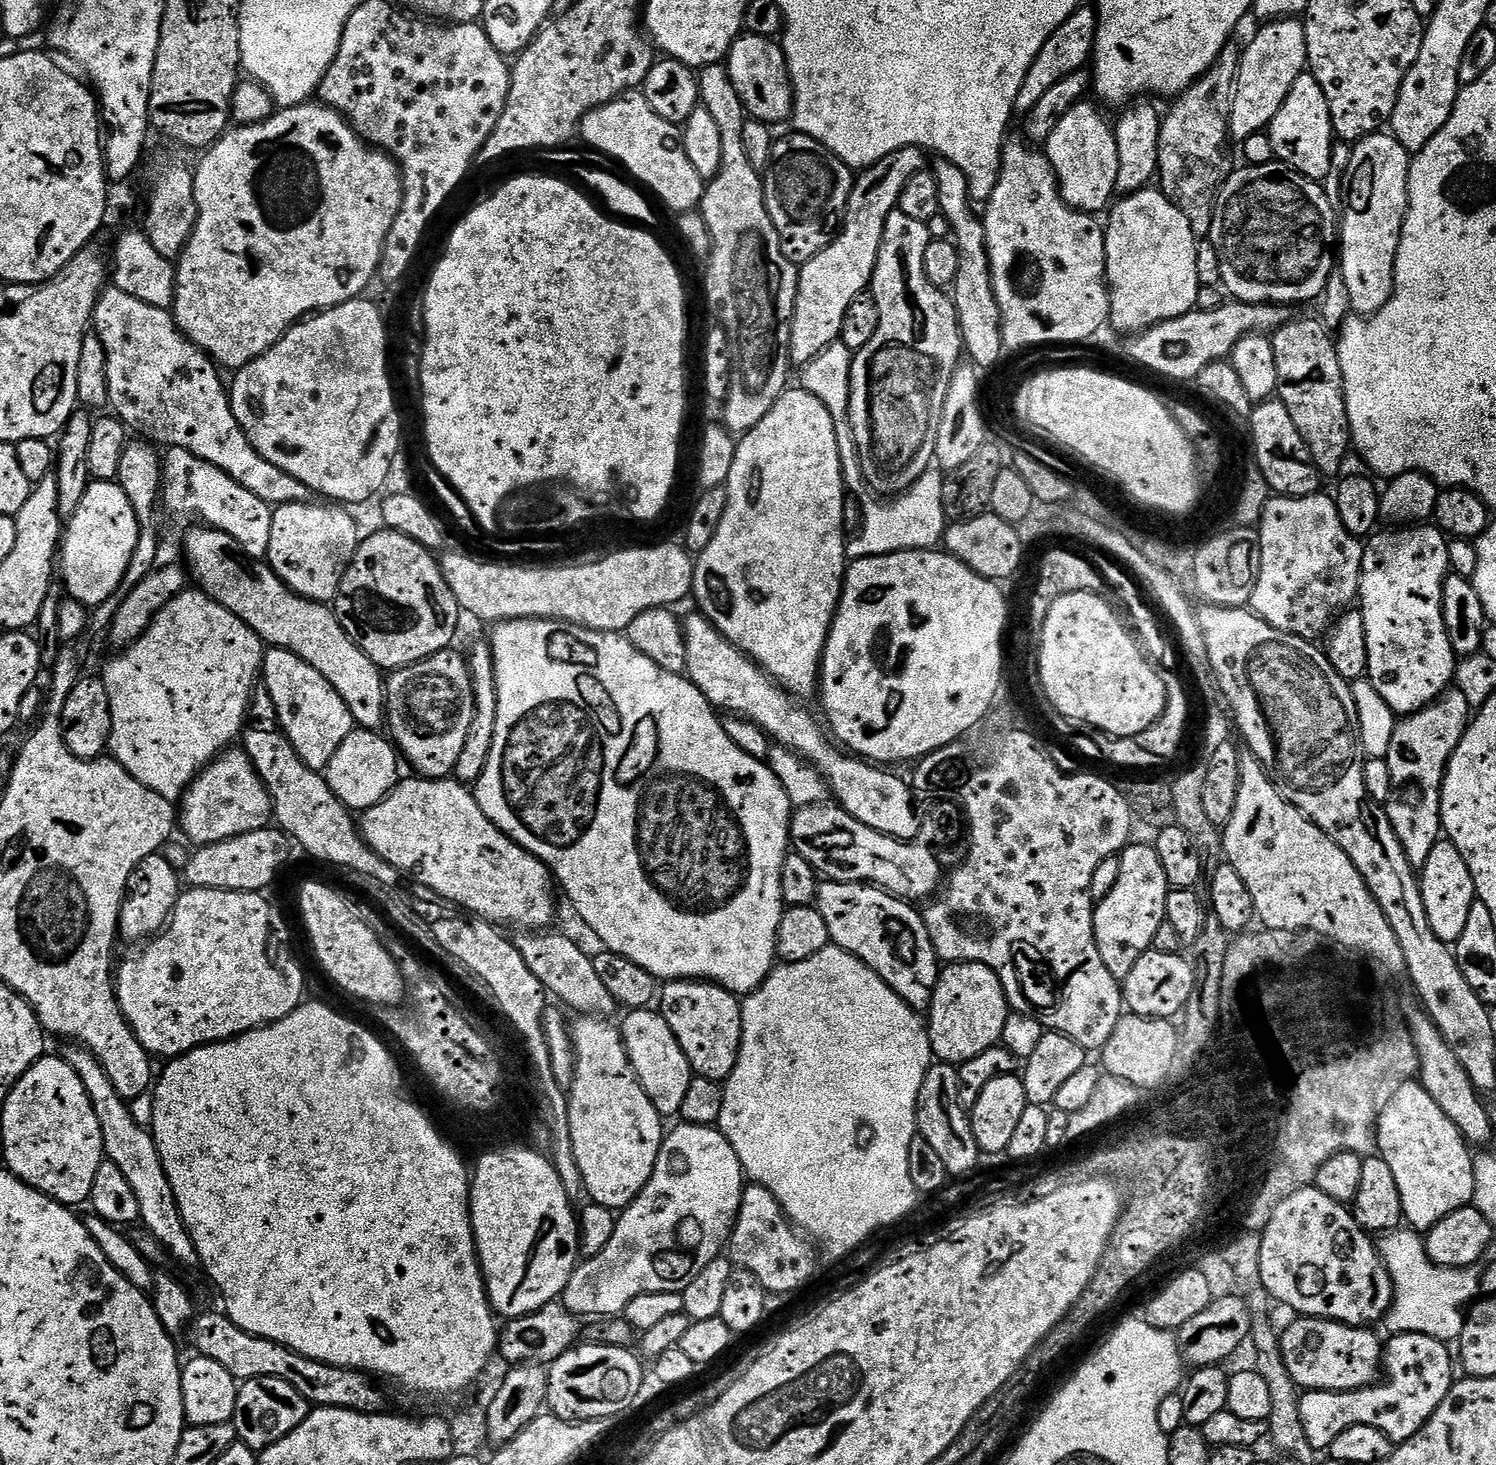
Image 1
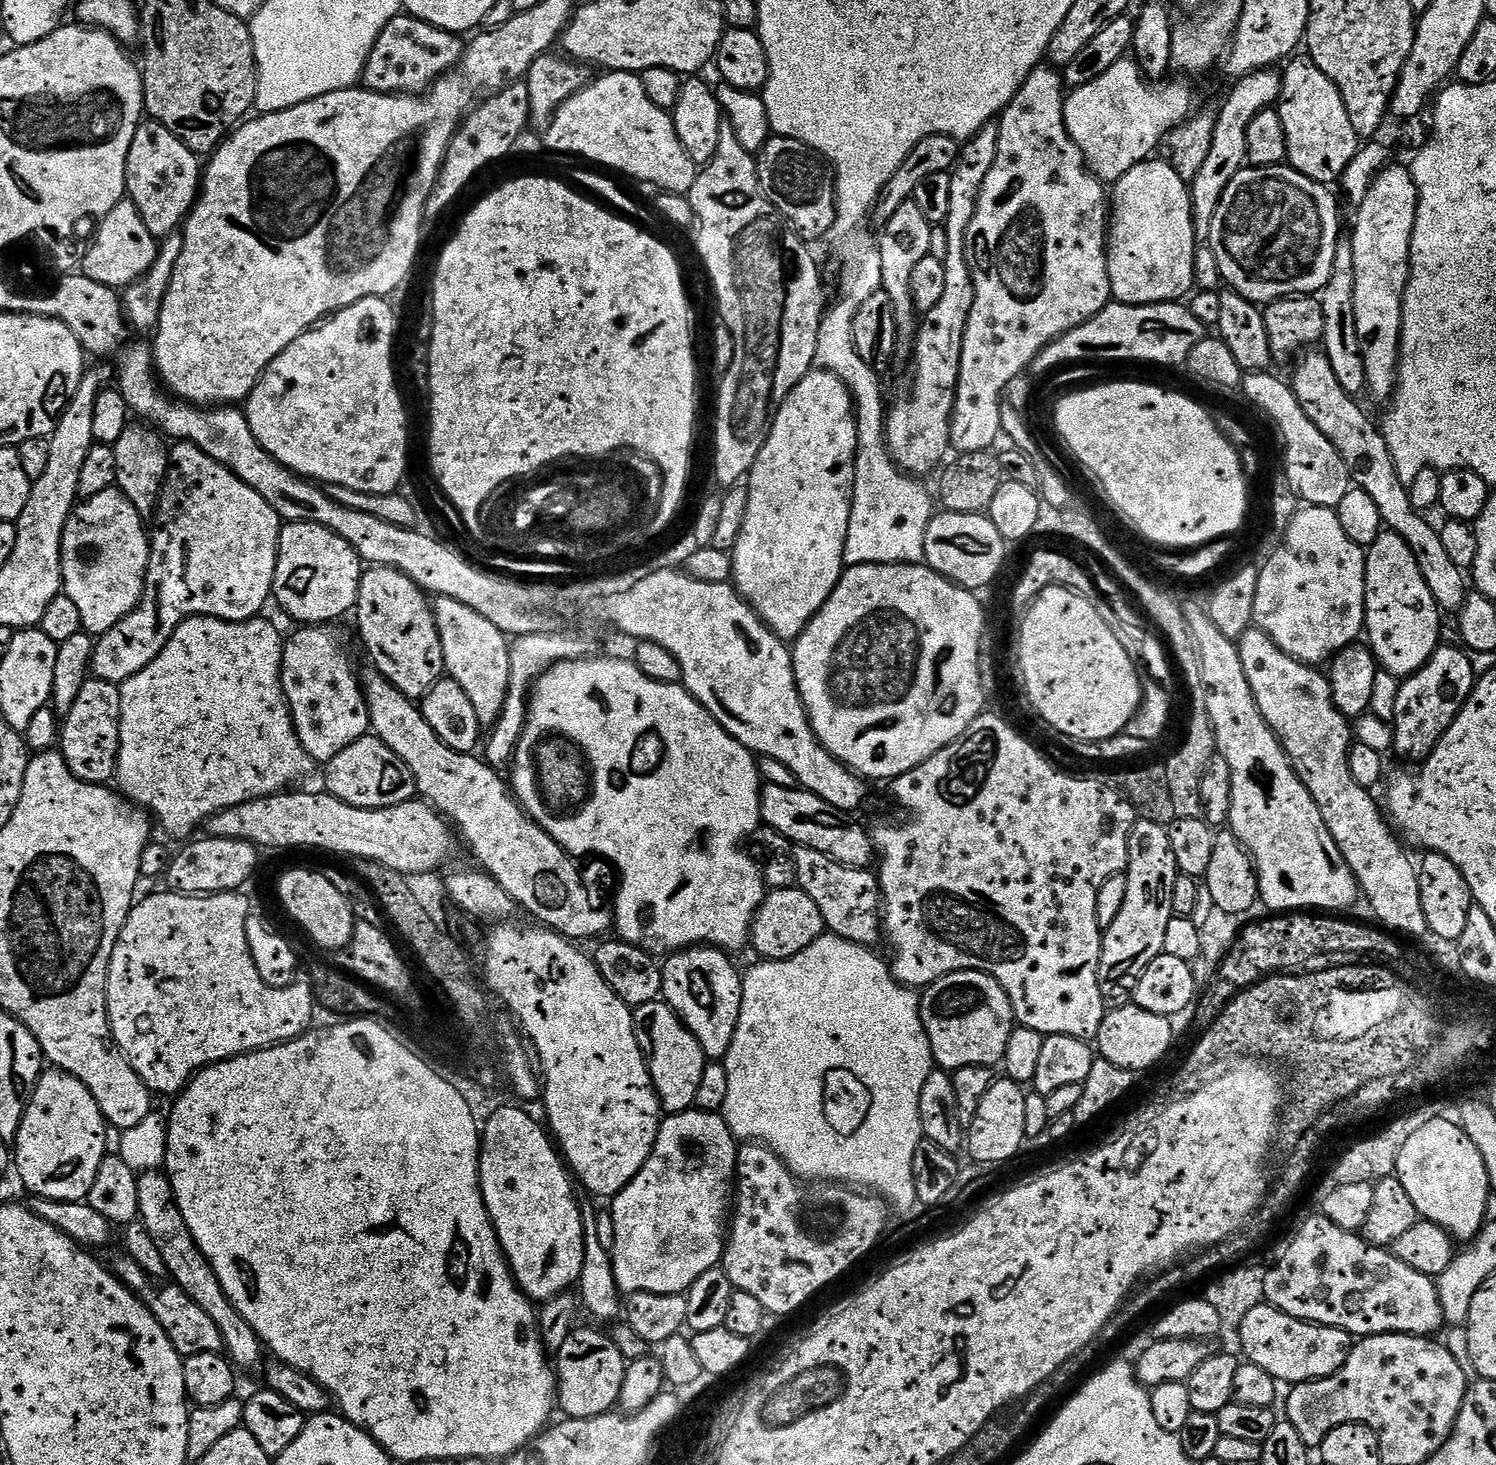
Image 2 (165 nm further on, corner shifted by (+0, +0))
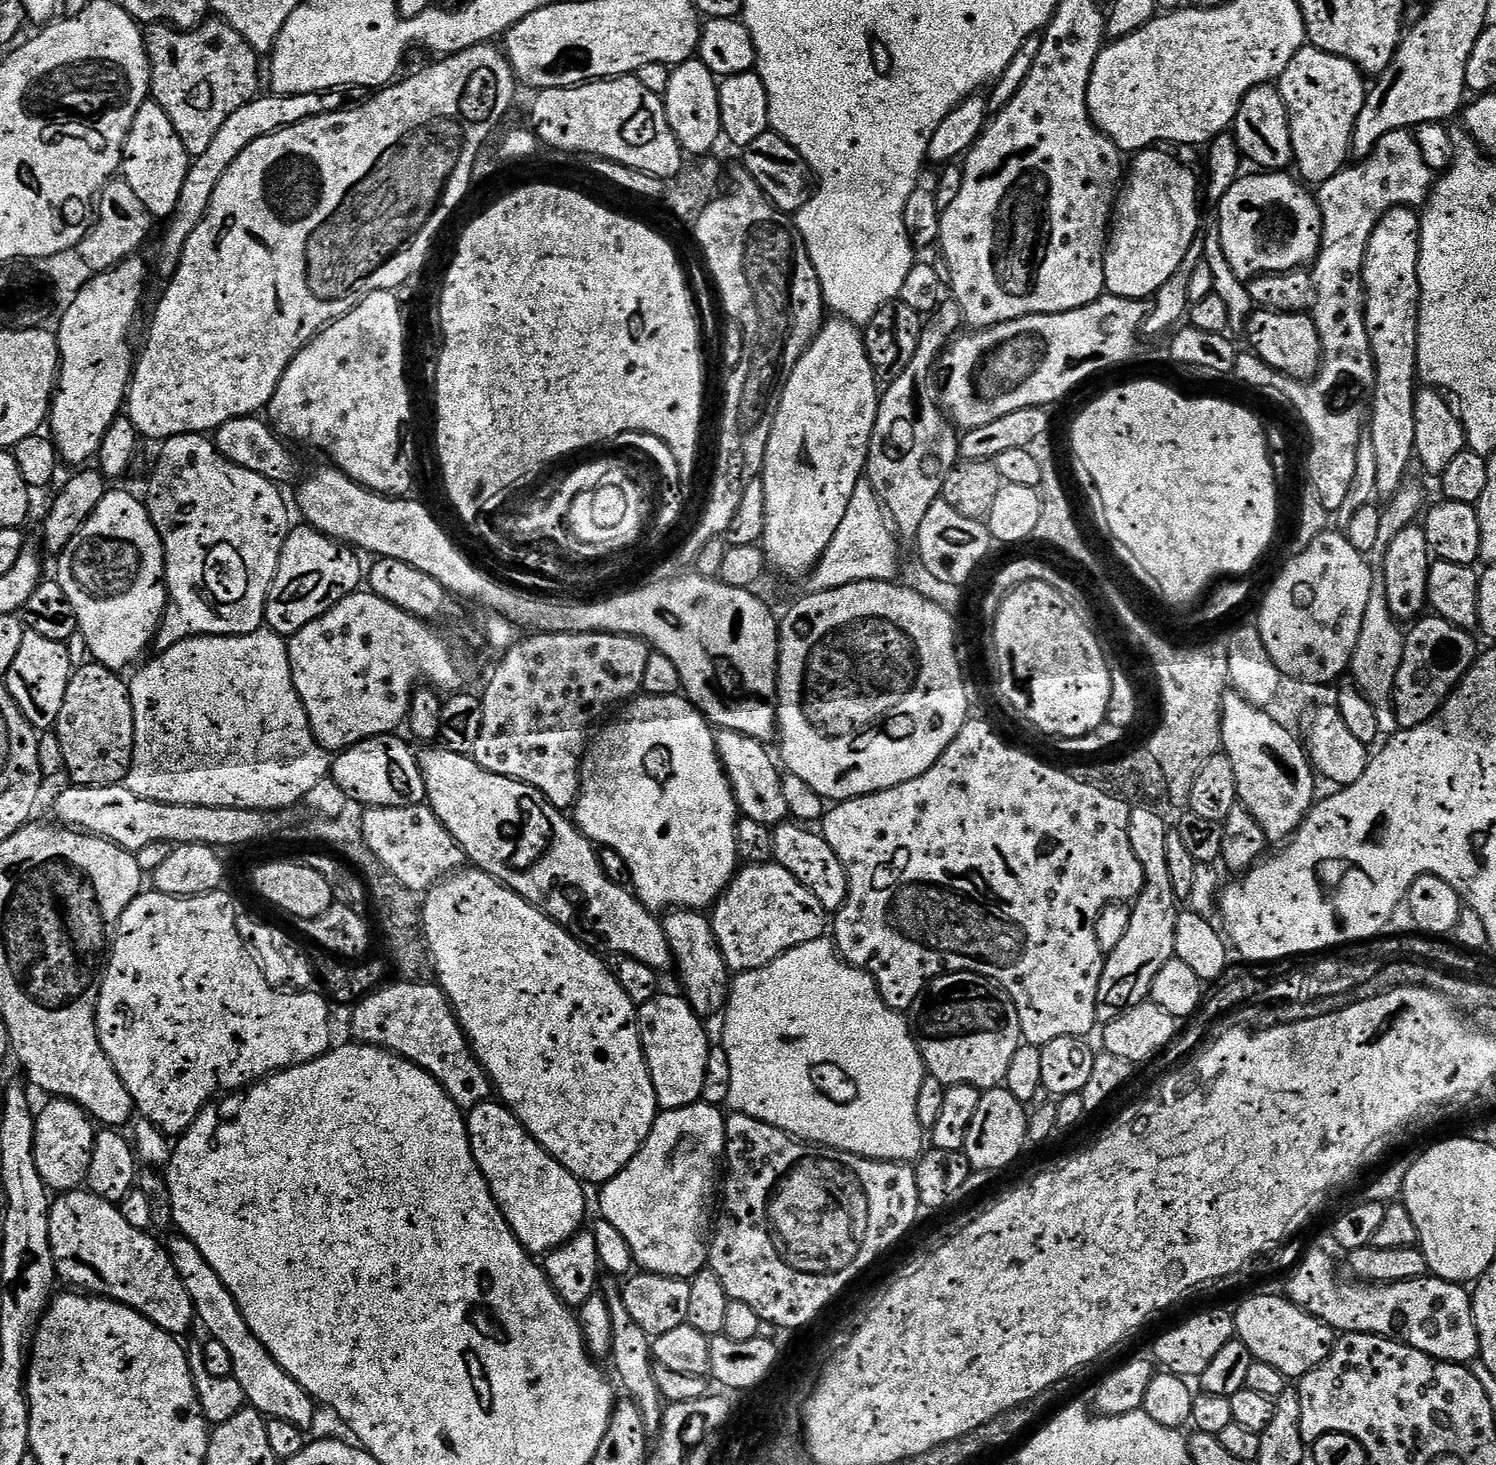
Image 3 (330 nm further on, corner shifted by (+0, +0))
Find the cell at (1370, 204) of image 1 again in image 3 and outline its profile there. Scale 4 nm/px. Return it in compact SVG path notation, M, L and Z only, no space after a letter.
M1391 208L1374 226L1364 255L1362 287L1364 289L1364 320L1368 331L1370 350L1376 364L1376 390L1370 403L1370 433L1374 440L1375 465L1378 466L1376 491L1391 498L1404 487L1408 467L1414 464L1416 454L1416 394L1418 373L1418 318L1420 317L1420 283L1418 258L1420 257L1420 216L1411 208Z

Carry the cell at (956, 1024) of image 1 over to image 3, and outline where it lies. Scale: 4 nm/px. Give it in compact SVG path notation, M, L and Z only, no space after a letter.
M949 972L943 976L937 976L926 989L926 995L923 997L922 1005L924 1009L920 1012L916 1024L914 1020L914 1035L916 1037L916 1045L920 1048L920 1057L924 1060L924 1067L928 1076L938 1078L938 1082L942 1082L945 1086L953 1084L969 1084L981 1090L1001 1087L1008 1079L1008 1071L1014 1062L1014 1054L1018 1054L1022 1043L1020 1035L1020 1019L1018 1018L1018 1010L1014 1006L1014 1002L1010 998L1010 994L1006 989L994 983L990 978L979 976L973 972Z

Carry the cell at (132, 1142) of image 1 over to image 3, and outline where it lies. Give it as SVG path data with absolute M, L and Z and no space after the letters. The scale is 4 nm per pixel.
M176 1234L172 1241L167 1241L166 1247L196 1308L196 1320L212 1331L211 1339L222 1342L222 1346L230 1350L231 1377L238 1382L238 1386L242 1386L245 1401L265 1418L294 1422L294 1426L311 1429L311 1424L316 1420L317 1401L301 1384L294 1382L290 1374L286 1374L284 1367L252 1333L238 1302L222 1282L222 1278L218 1278L214 1266L206 1262L202 1250L198 1250L196 1243L183 1234Z

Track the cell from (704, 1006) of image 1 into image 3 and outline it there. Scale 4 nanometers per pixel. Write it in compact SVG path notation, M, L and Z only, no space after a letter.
M676 910L671 913L669 920L663 921L664 932L668 935L668 944L672 947L675 963L680 964L680 976L684 979L683 995L688 1004L701 1018L709 1018L725 1011L728 1002L728 993L730 991L730 969L728 963L724 961L723 954L720 953L720 947L716 941L716 935L712 929L712 921L707 915L701 914L696 910Z

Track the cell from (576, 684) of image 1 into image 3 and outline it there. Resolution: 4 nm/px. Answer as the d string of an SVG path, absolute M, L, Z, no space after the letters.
M641 694L623 709L624 716L612 720L589 743L582 756L582 779L580 782L580 797L574 805L574 823L593 844L613 848L622 859L628 863L632 871L632 884L635 895L648 908L659 910L708 910L723 896L732 883L733 876L738 871L738 857L736 855L736 825L738 823L738 809L736 796L732 793L732 784L728 781L728 774L720 760L720 751L716 749L714 728L705 720L701 712L692 705L692 701L679 696L650 696Z

